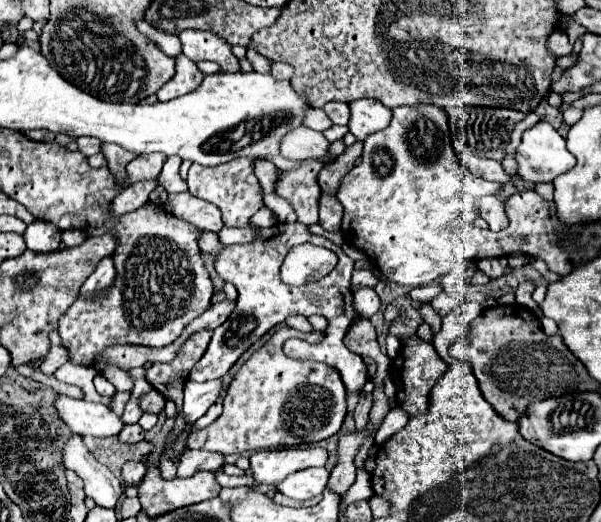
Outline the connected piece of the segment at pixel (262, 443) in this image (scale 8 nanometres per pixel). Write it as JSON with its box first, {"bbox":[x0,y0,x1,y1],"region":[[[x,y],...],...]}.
{"bbox":[187,326,345,454],"region":[[[283,326],[277,330],[269,342],[265,342],[235,374],[231,384],[227,386],[227,394],[223,398],[223,412],[221,416],[211,422],[207,428],[195,430],[187,434],[187,448],[189,450],[209,450],[209,452],[221,452],[221,454],[245,454],[245,452],[257,452],[257,450],[275,450],[275,448],[291,448],[291,446],[303,446],[303,444],[315,444],[321,442],[341,430],[343,418],[345,418],[345,390],[343,386],[337,386],[337,370],[327,368],[319,362],[307,362],[307,360],[291,360],[283,354],[283,342],[287,338],[301,338],[305,342],[321,342],[325,338],[325,332],[313,330],[313,332],[299,332],[295,328]]]}

